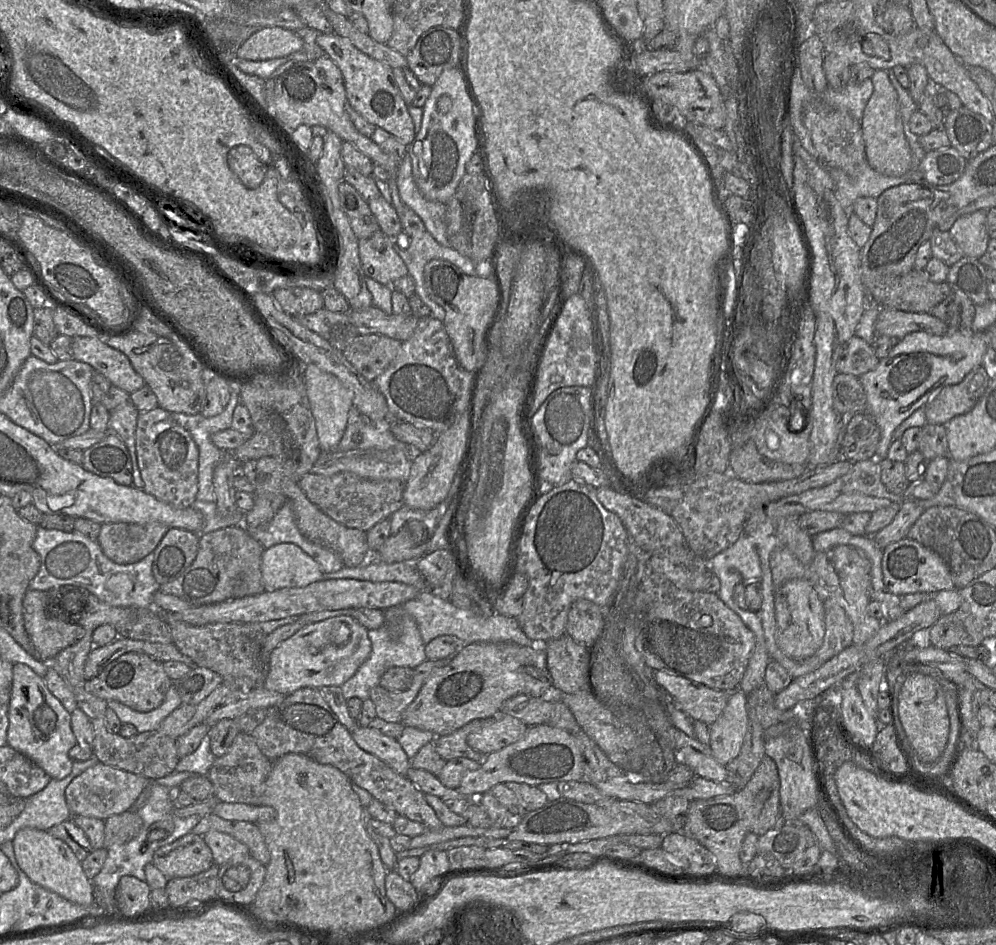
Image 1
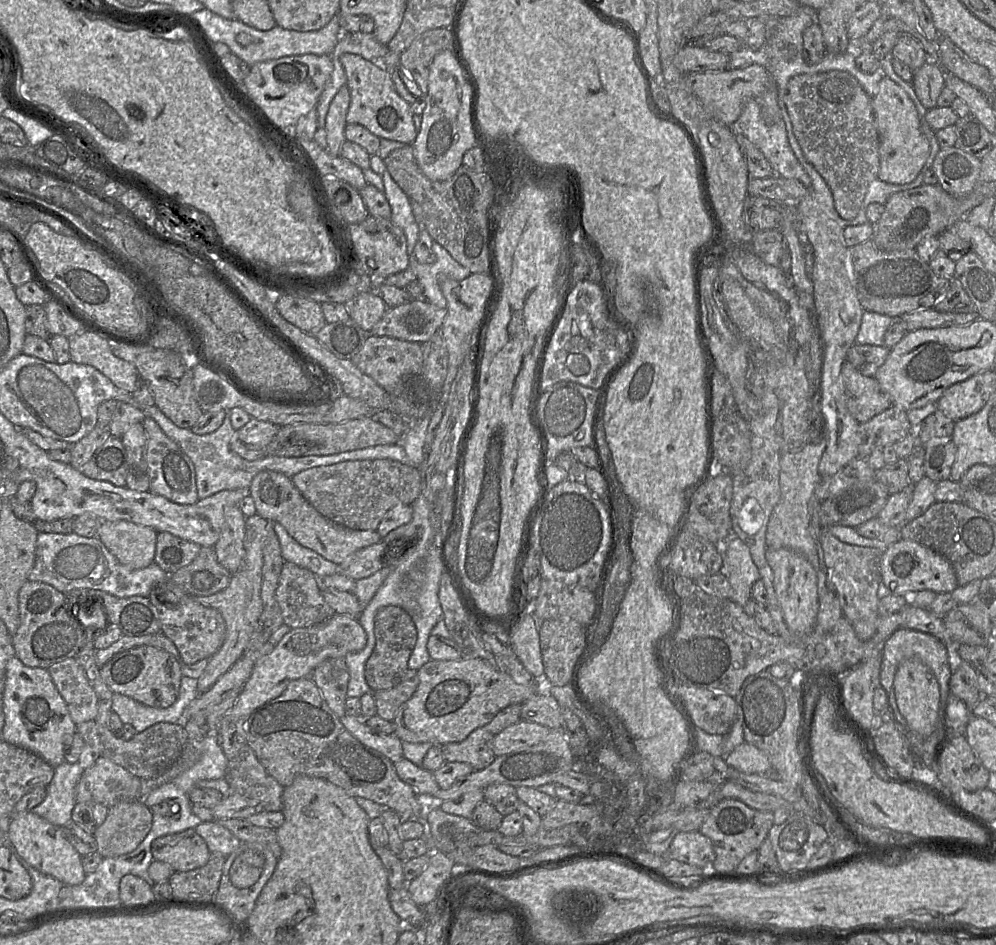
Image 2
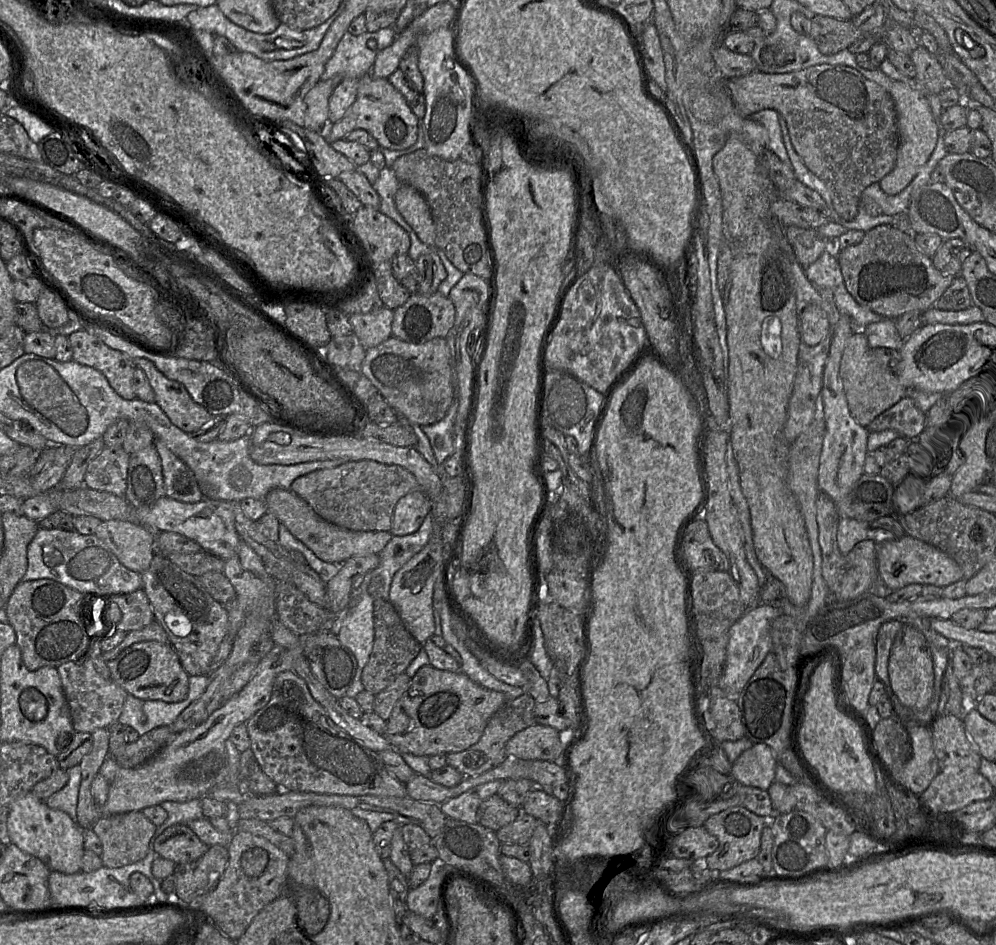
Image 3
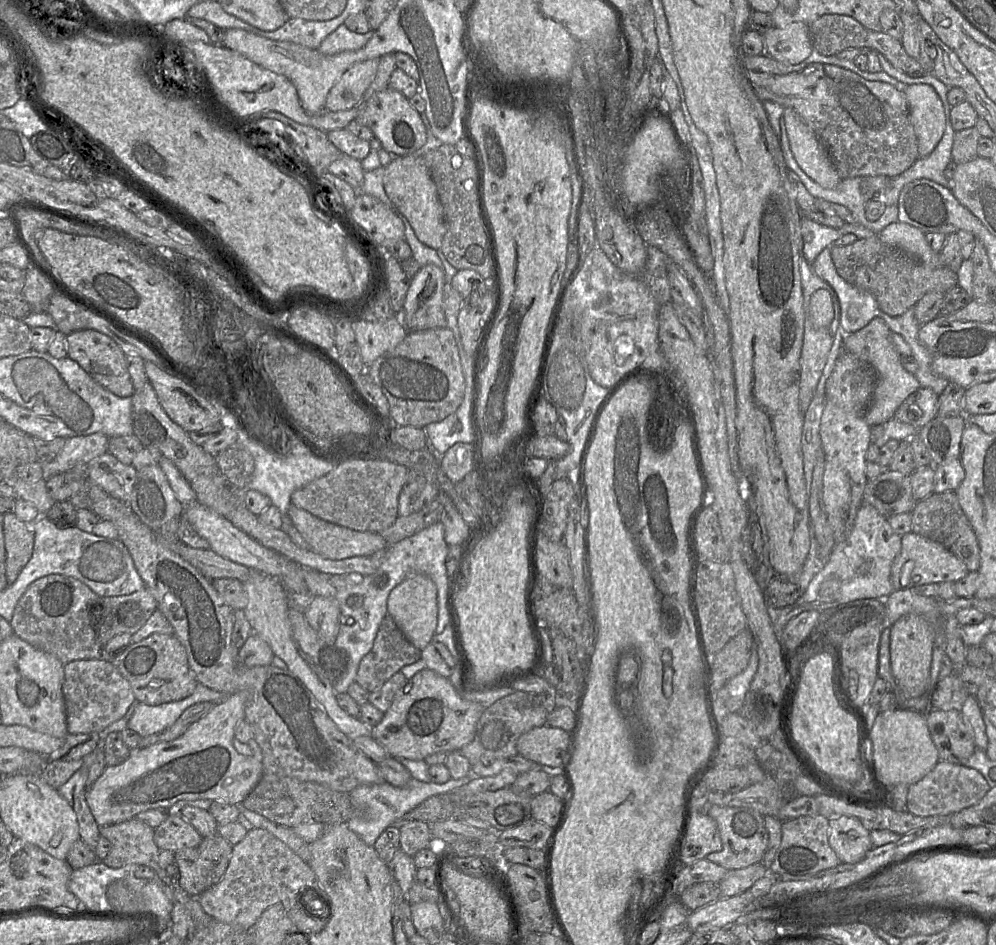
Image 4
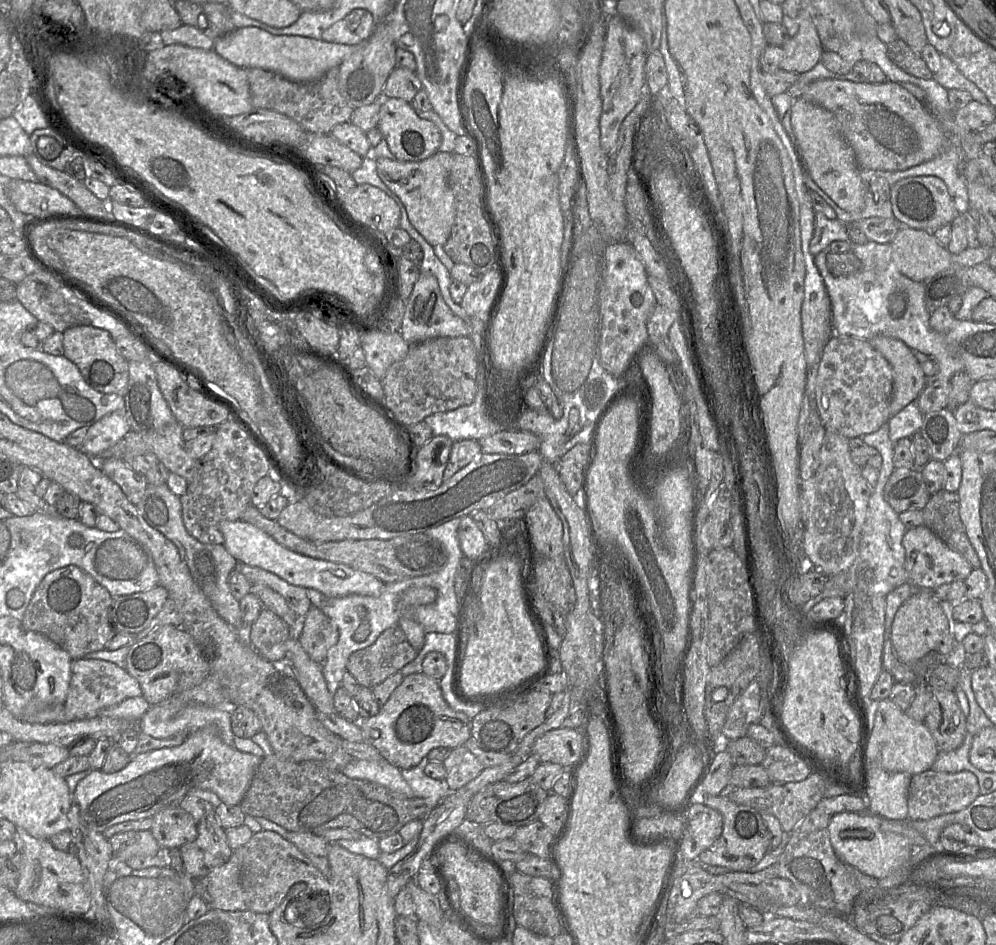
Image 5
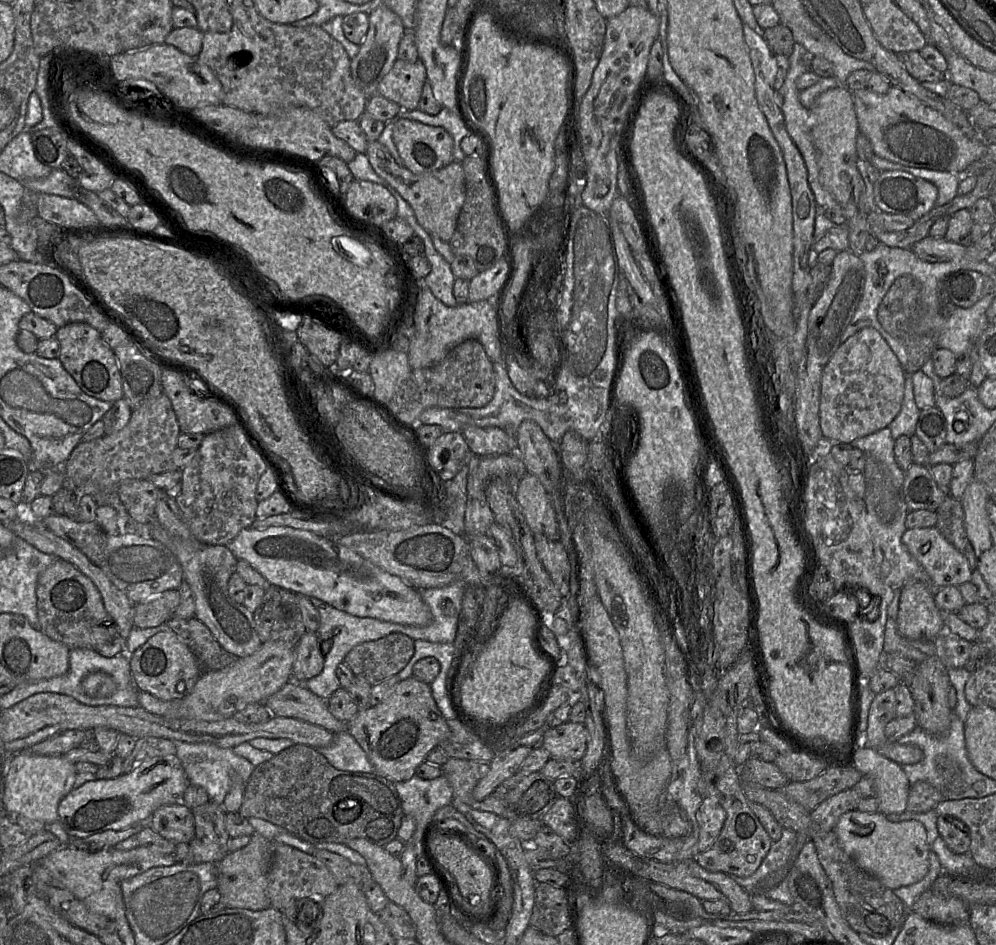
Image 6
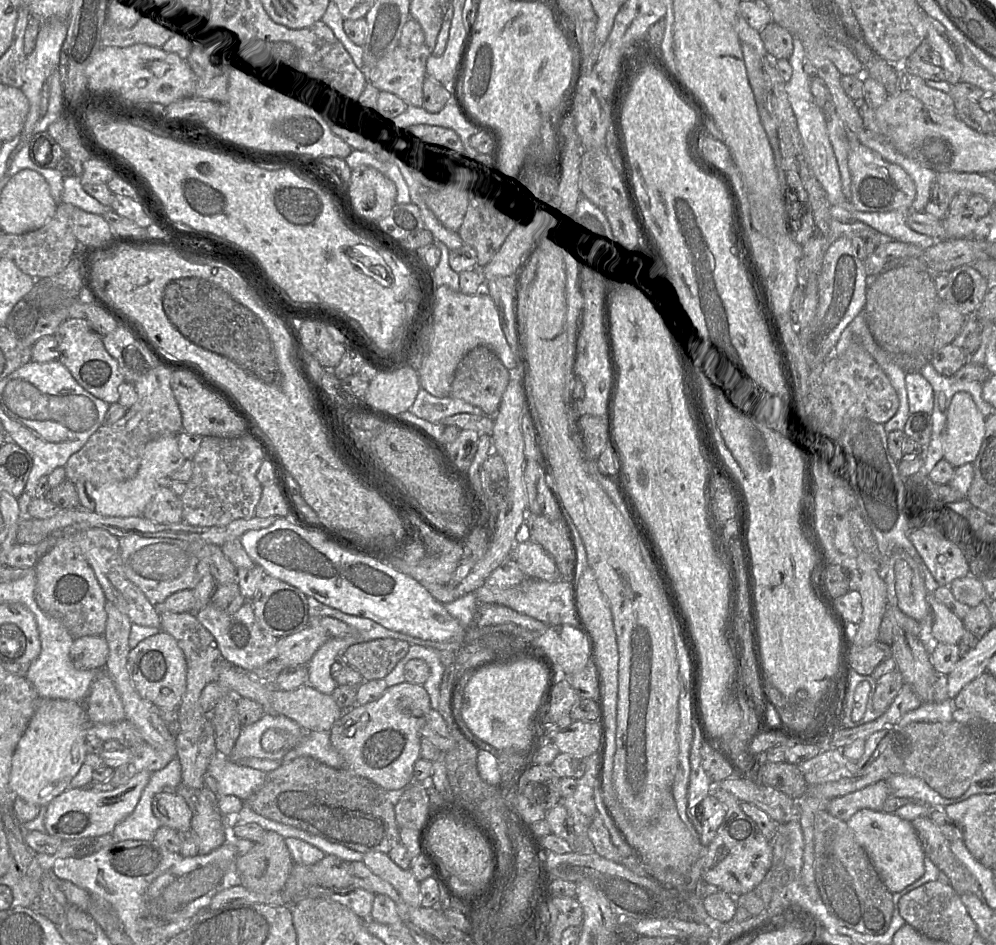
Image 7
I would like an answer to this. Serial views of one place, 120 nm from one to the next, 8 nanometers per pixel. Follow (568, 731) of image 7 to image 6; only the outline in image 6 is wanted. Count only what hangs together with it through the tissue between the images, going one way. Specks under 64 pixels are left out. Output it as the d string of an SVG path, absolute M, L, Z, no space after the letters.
M569 720L557 727L546 728L541 746L549 752L551 758L579 763L587 748L587 729L584 723Z

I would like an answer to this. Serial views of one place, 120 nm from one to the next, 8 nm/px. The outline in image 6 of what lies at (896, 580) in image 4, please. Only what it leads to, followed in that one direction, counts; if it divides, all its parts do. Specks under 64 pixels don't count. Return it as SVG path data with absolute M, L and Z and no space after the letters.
M936 527L906 529L902 542L930 577L933 589L970 581L972 569L967 559Z

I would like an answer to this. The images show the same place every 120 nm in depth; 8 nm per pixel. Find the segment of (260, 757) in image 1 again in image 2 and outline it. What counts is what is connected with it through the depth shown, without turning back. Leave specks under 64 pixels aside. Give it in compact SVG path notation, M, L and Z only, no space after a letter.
M248 744L237 757L229 760L224 779L228 784L229 793L257 800L262 804L265 811L282 811L282 797L285 787L266 771Z

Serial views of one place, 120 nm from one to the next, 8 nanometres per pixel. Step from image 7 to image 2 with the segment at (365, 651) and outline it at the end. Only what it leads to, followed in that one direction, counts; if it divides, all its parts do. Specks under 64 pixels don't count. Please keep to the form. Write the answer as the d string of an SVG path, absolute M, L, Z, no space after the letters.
M394 605L381 607L377 611L374 634L376 645L365 666L365 679L373 692L391 689L404 679L409 670L408 660L417 641L411 616Z

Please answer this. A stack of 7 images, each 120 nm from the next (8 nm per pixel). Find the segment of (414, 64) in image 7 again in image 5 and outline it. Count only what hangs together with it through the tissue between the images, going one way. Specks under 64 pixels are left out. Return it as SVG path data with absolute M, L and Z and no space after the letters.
M396 66L390 73L382 90L383 98L399 98L412 103L415 95L422 89L417 73Z

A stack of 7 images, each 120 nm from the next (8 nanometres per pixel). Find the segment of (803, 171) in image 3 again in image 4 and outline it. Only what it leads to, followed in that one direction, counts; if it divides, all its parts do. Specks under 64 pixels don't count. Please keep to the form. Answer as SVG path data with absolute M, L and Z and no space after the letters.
M783 116L780 117L779 124L781 132L780 145L784 160L787 166L799 177L808 192L817 199L846 207L854 217L858 215L864 223L867 223L865 205L868 200L861 193L861 183L864 182L864 179L861 179L861 176L842 179L833 189L823 188L808 177L798 166L791 151Z

